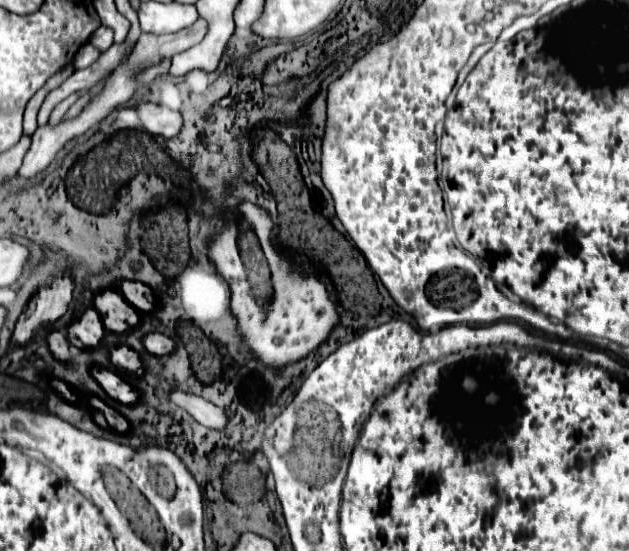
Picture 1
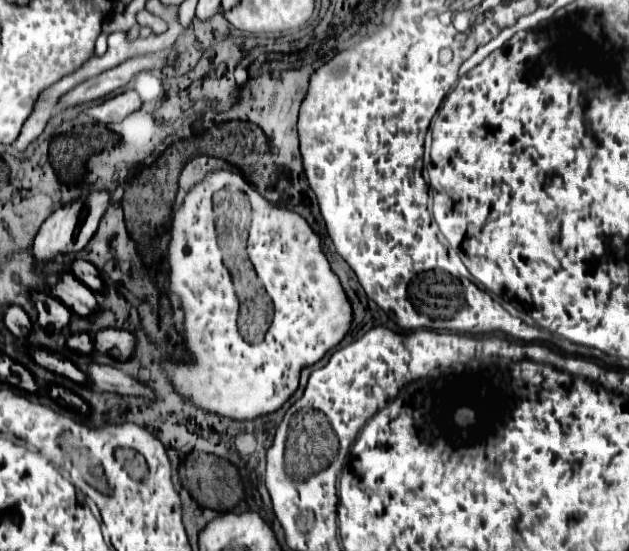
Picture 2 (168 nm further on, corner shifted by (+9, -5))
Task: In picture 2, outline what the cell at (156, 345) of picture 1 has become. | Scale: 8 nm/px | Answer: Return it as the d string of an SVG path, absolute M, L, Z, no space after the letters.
M100 329L92 337L94 351L106 353L116 361L126 361L134 349L134 337L122 329Z

